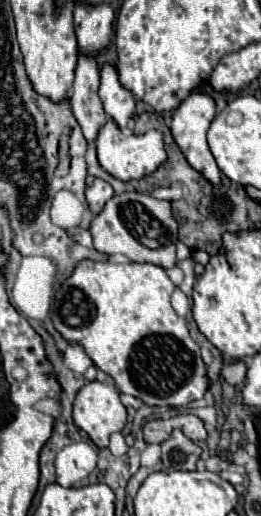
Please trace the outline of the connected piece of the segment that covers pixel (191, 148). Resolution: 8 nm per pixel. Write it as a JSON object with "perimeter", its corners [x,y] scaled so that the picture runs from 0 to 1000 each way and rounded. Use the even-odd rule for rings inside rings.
{"perimeter":[[[755,172],[716,192],[701,192],[701,200],[686,200],[686,207],[663,215],[655,258],[663,258],[670,277],[701,293],[709,308],[724,312],[724,320],[739,328],[755,328],[770,339],[785,339],[808,355],[831,359],[847,351],[847,331],[839,331],[839,324],[831,324],[801,285],[793,285],[793,269],[785,269],[785,258],[793,258],[816,227],[824,227],[824,196],[816,196],[816,188],[801,180],[785,180],[778,172]]]}

